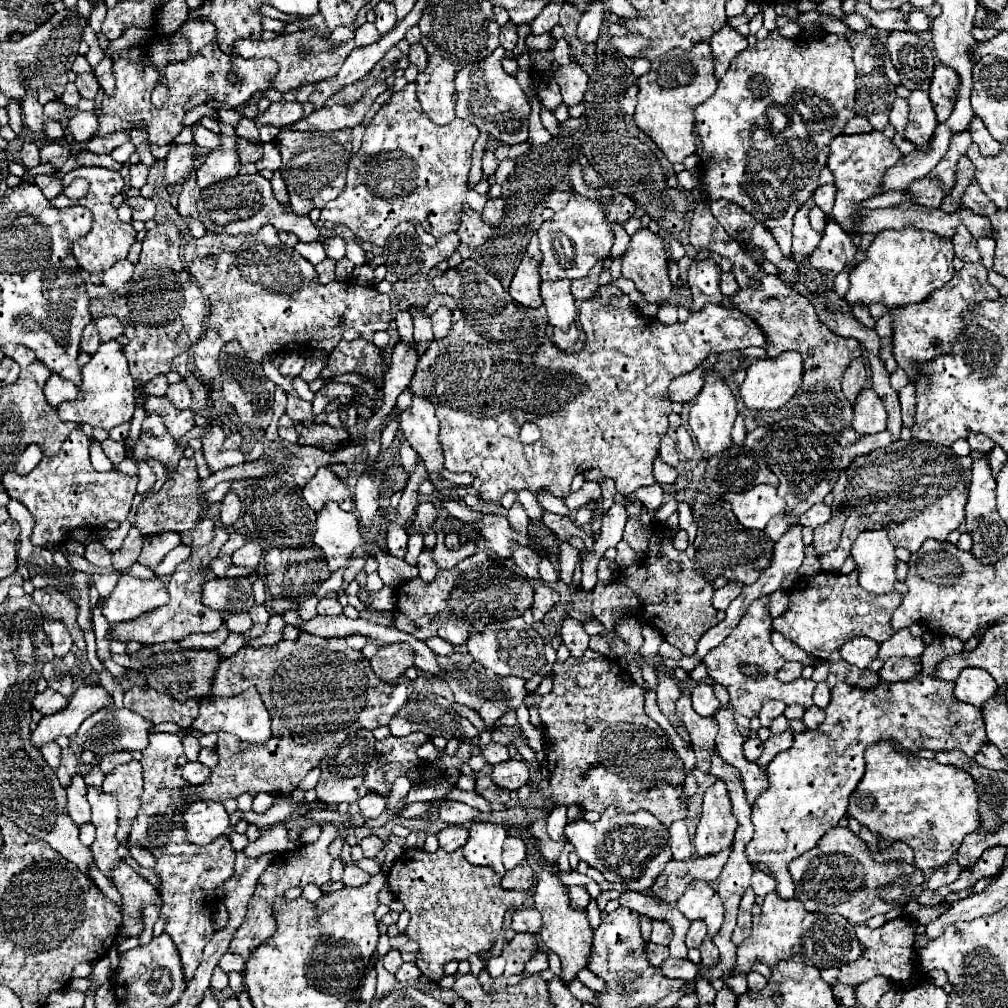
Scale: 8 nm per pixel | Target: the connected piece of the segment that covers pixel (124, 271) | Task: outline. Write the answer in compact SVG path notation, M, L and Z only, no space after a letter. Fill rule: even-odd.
M119 260L119 264L113 264L107 272L103 272L101 280L103 286L107 286L109 290L119 290L125 286L131 274L133 274L133 264L129 260Z

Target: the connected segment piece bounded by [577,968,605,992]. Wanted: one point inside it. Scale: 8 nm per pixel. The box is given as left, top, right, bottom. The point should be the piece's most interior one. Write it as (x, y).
(585, 976)

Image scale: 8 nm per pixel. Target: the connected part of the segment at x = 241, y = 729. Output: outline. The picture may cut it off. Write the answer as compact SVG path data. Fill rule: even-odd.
M249 688L237 696L221 698L221 696L209 696L207 700L199 702L199 716L191 724L191 728L199 732L229 732L239 736L245 742L251 744L265 744L271 738L271 716L255 688Z

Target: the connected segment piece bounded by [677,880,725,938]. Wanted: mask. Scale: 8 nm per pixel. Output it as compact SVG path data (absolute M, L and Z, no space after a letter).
M695 880L687 886L685 894L679 898L677 908L687 920L703 920L707 924L707 934L713 938L723 924L723 904L715 888L707 882Z

